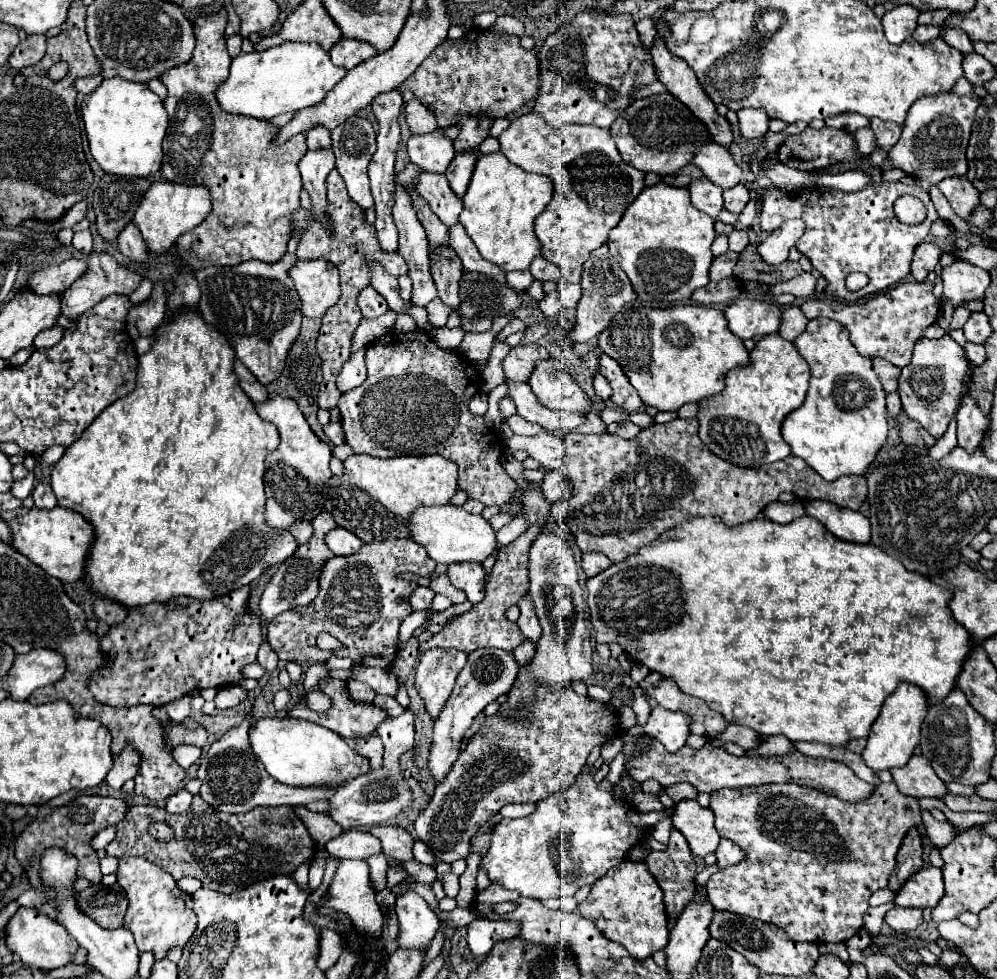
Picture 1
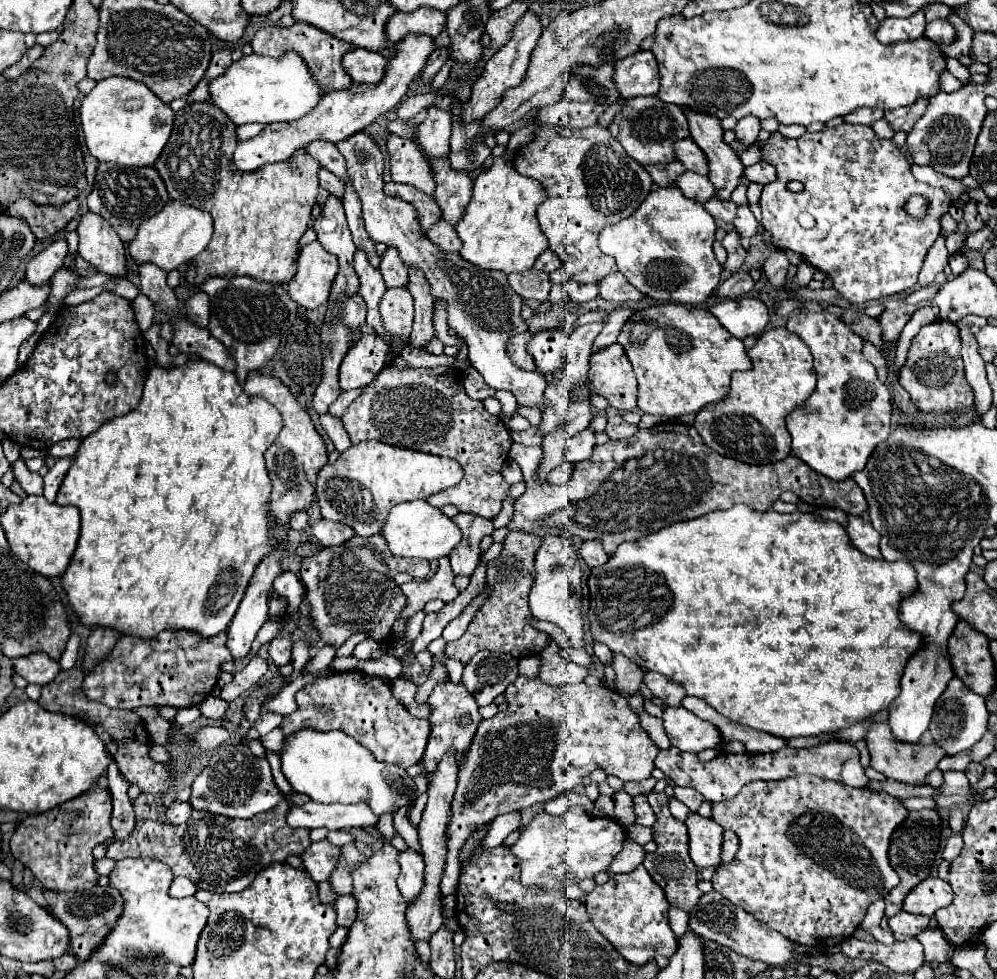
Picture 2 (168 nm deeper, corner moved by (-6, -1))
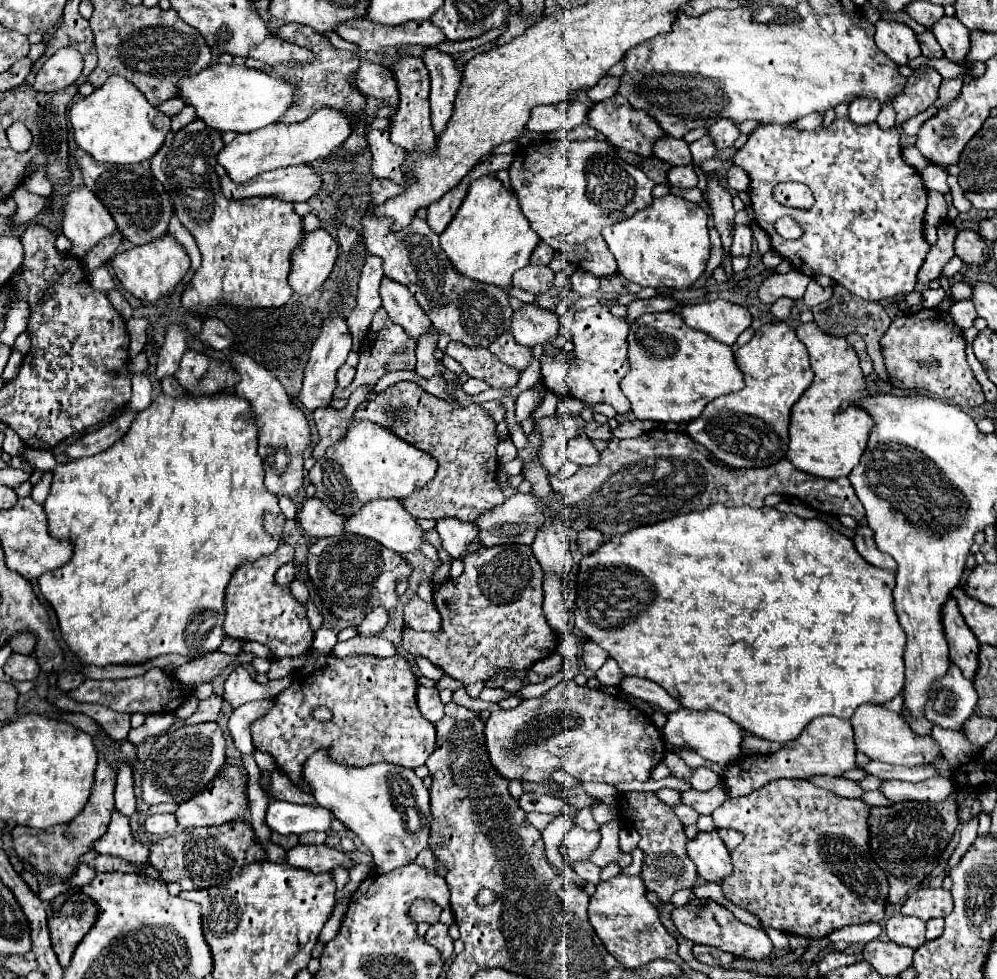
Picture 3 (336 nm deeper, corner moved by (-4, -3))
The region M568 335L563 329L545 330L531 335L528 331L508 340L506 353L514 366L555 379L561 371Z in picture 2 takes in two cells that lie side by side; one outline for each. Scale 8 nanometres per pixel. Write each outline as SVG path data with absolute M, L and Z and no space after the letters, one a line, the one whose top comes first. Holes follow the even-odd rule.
M563 329L545 330L531 335L528 350L535 363L535 372L548 380L555 379L561 371L568 335Z
M523 332L523 334L514 335L508 340L506 353L514 366L525 371L535 371L534 359L529 353L528 347L531 340L531 334Z

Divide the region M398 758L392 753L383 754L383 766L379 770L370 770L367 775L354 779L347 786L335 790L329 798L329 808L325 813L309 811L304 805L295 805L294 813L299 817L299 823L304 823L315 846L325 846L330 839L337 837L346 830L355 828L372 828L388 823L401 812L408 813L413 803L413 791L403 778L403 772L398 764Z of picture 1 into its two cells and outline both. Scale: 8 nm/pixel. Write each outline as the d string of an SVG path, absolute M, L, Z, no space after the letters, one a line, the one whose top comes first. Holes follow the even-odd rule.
M392 753L383 754L383 766L379 770L370 770L367 775L354 779L347 786L335 790L329 798L328 814L343 831L355 828L372 828L388 823L401 812L408 813L413 803L413 791L403 778L403 772L398 764L398 758Z
M304 805L293 806L294 813L299 817L299 823L304 823L315 846L325 846L330 839L343 833L342 827L325 813L309 811Z

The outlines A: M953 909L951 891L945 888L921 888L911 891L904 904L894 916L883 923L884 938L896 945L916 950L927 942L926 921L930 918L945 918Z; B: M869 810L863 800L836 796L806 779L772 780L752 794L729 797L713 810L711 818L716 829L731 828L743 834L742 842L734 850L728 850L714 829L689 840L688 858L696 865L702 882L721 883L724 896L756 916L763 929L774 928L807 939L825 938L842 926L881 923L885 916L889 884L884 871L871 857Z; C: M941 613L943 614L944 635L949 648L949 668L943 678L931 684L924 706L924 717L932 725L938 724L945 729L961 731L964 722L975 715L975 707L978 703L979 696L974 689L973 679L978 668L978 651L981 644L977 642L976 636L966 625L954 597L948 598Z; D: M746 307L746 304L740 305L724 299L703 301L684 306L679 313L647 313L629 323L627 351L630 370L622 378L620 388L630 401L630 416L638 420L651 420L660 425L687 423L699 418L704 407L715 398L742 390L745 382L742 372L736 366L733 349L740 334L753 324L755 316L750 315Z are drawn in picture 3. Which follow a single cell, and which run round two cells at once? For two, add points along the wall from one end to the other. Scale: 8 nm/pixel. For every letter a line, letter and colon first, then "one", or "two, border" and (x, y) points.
A: two, border (898, 911), (905, 915), (919, 917), (925, 922)
B: two, border (731, 851), (731, 873), (720, 882)
C: two, border (949, 661), (954, 663), (963, 675), (972, 680)
D: two, border (679, 312), (679, 316), (687, 325), (699, 329), (717, 341), (730, 345), (733, 348)

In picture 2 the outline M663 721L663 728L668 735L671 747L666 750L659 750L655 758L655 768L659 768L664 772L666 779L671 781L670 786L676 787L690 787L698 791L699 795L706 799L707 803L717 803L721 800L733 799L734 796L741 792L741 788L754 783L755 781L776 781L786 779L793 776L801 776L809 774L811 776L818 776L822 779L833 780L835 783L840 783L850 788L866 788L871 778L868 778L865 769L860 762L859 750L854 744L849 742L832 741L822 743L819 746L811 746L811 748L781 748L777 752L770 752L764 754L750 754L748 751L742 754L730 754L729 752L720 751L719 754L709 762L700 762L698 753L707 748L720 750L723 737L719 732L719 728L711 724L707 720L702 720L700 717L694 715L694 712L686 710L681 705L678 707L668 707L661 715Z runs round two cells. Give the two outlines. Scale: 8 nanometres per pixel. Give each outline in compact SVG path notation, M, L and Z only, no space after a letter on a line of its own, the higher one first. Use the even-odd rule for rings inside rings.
M681 705L666 708L661 719L671 747L695 753L707 748L720 750L723 737L719 728L707 720L700 719Z
M832 739L832 741L822 743L819 746L811 746L811 748L796 749L785 747L777 752L764 754L750 754L748 751L742 754L730 754L729 752L720 751L713 760L700 762L698 753L684 752L678 750L678 748L669 747L666 750L658 751L658 755L655 758L655 768L659 768L664 772L666 779L671 781L670 786L690 787L698 791L699 795L706 799L707 803L717 803L721 802L721 800L733 799L734 796L738 795L738 792L741 792L741 788L755 781L776 781L805 774L833 780L835 783L840 783L850 788L866 788L871 778L866 776L858 751L854 744Z

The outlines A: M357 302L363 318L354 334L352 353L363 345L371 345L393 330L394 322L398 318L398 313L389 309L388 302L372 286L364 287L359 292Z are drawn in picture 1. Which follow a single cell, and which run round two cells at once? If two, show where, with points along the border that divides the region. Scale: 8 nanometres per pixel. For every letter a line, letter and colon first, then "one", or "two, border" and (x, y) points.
A: two, border (388, 307), (383, 314), (363, 318)

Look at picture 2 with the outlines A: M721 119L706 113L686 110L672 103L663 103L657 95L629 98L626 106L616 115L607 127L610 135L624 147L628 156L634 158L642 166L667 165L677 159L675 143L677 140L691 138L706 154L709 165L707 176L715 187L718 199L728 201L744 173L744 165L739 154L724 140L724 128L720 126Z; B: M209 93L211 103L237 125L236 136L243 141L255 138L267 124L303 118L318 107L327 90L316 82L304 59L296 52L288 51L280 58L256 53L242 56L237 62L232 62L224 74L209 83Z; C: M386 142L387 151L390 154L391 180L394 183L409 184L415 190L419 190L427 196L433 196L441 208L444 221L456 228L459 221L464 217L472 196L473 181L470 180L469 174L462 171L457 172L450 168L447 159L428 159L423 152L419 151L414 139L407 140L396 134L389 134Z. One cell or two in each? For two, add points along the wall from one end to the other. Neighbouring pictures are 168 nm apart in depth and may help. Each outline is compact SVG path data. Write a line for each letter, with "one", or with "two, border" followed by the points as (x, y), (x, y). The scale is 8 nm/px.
A: two, border (685, 109), (683, 113), (686, 117), (691, 137)
B: two, border (266, 124), (261, 121), (251, 121), (237, 126)
C: two, border (429, 159), (428, 162), (436, 184), (433, 196)

